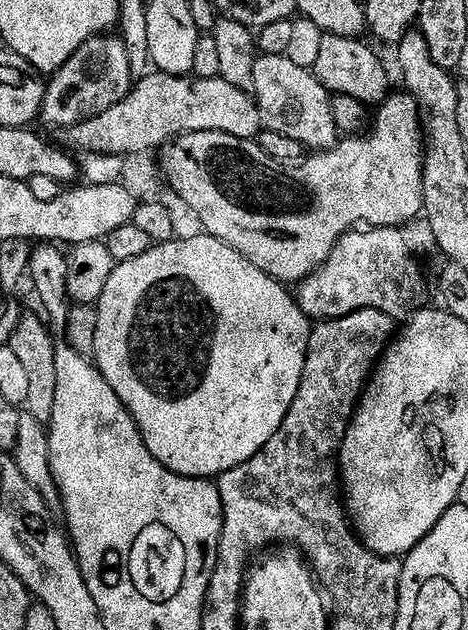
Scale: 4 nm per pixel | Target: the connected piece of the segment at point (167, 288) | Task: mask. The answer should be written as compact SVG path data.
M200 235L193 236L190 240L174 238L168 244L158 244L147 250L147 254L139 254L139 258L131 258L131 262L123 262L114 267L111 278L107 278L107 286L103 286L103 294L95 305L98 328L95 330L93 356L97 369L133 416L147 450L151 450L151 454L163 467L180 476L220 478L227 470L247 462L256 452L261 452L263 446L271 442L279 426L283 426L287 410L291 410L291 402L295 402L295 394L303 378L311 321L303 314L294 293L281 281L263 274L263 270L259 270L250 260L243 258L231 246L216 240L214 236Z

